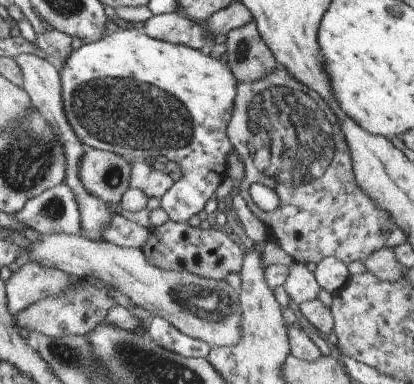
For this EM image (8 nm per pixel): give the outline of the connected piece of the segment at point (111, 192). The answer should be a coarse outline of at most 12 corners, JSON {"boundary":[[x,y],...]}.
{"boundary":[[85,148],[85,191],[113,207],[129,188],[131,163]]}

